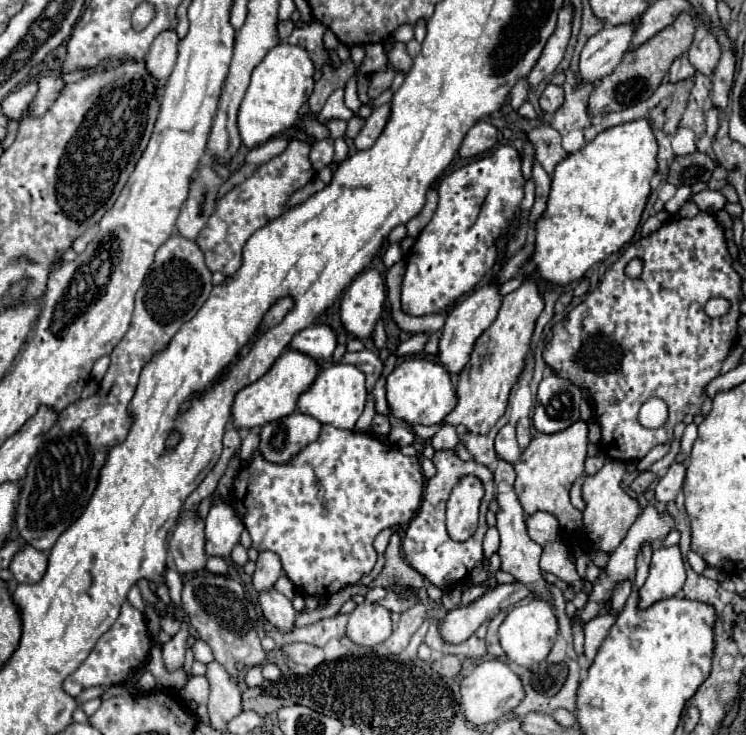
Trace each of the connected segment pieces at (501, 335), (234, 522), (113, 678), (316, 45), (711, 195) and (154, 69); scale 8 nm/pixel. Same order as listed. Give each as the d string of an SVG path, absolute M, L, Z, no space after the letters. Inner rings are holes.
M527 279L517 291L503 297L503 305L499 309L497 319L489 325L489 329L483 331L483 335L477 341L477 347L483 347L485 343L489 343L491 359L481 361L481 349L479 349L479 357L471 357L469 363L463 367L457 383L459 403L447 415L445 423L465 425L467 431L485 435L503 417L508 404L509 391L519 381L525 369L525 357L529 353L535 321L541 315L543 307L545 307L545 301L539 293L535 279Z
M227 503L211 507L205 517L205 551L221 559L229 559L233 547L239 543L243 531L243 521L237 517L235 509Z
M125 603L117 621L113 623L113 627L95 643L93 651L81 663L81 667L63 681L63 689L67 695L79 697L85 689L95 687L95 685L125 683L127 677L131 675L131 671L145 665L149 649L151 649L151 639L147 635L147 623L145 623L143 613L137 611L135 607L131 607L129 603Z
M311 21L306 27L295 28L288 38L288 43L291 45L299 45L299 47L305 47L317 67L317 73L315 73L315 79L319 79L319 67L323 65L323 61L329 57L327 51L325 51L323 45L323 34L325 33L325 27L317 21Z
M701 191L701 193L693 195L693 201L697 203L697 207L701 211L711 211L711 213L725 209L725 205L727 205L727 199L719 191Z
M175 29L161 31L155 37L155 41L153 41L153 45L147 53L147 69L149 69L151 75L155 75L159 79L159 89L157 89L159 97L163 95L165 81L167 81L167 77L171 75L171 71L175 67L177 43L179 43L179 37L177 37Z

